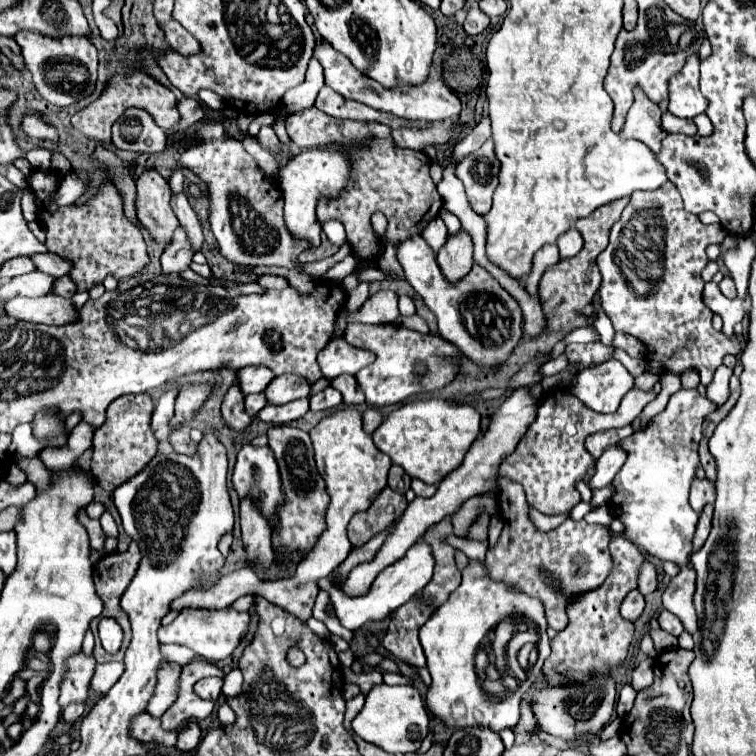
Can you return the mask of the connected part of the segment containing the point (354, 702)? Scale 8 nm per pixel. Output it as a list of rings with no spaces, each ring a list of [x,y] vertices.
[[[359,694],[359,696],[355,696],[355,698],[351,698],[351,700],[347,702],[347,712],[345,712],[345,728],[351,728],[351,720],[359,714],[359,710],[363,708],[363,704],[365,704],[365,696],[363,696],[363,694]]]

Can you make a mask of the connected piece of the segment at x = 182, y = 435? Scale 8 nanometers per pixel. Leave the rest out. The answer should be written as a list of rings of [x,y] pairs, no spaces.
[[[185,428],[185,430],[173,430],[173,432],[169,434],[169,442],[171,442],[171,446],[175,448],[175,452],[179,452],[179,454],[189,454],[189,456],[193,456],[195,450],[197,450],[197,442],[193,442],[193,440],[189,438],[189,430],[187,430],[187,428]]]

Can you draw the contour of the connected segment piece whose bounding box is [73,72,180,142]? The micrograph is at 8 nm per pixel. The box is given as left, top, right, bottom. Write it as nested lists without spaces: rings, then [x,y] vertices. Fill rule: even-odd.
[[[133,72],[131,76],[115,76],[111,80],[111,84],[105,88],[105,92],[101,94],[101,98],[97,98],[91,106],[83,108],[81,112],[73,116],[73,128],[77,128],[79,132],[83,132],[91,140],[111,142],[111,126],[129,108],[141,108],[141,110],[145,110],[157,122],[157,126],[161,126],[163,130],[175,126],[180,121],[177,100],[175,100],[173,92],[169,88],[161,86],[159,82],[155,82],[145,72]]]

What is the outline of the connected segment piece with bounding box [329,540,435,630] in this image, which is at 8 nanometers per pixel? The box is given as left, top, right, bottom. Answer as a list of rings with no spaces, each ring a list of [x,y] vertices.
[[[425,540],[415,542],[401,560],[393,562],[377,576],[377,582],[373,582],[373,590],[369,590],[369,594],[365,594],[365,598],[345,598],[345,594],[341,594],[341,590],[337,592],[337,588],[331,588],[329,596],[331,596],[331,602],[335,604],[337,618],[341,620],[341,624],[347,630],[357,630],[367,622],[387,618],[393,610],[397,610],[399,606],[409,602],[419,590],[423,590],[429,584],[429,580],[433,576],[433,566],[435,566],[435,558],[433,558],[431,546]]]

